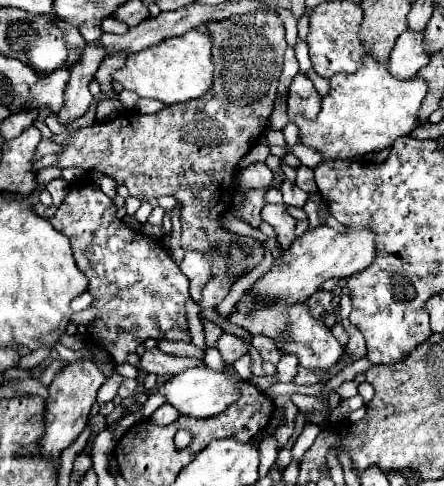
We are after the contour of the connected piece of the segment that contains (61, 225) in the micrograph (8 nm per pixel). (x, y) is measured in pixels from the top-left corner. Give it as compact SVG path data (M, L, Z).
M92 181L74 185L68 189L66 199L58 207L54 219L50 223L54 225L56 231L64 233L74 251L74 259L78 269L88 277L88 293L94 297L92 307L98 311L98 319L90 323L88 337L104 347L116 365L126 361L126 355L130 351L136 351L136 347L146 341L146 339L170 339L170 341L190 341L188 333L188 323L186 323L186 309L184 303L190 299L188 293L188 279L180 271L180 267L172 261L170 253L154 239L126 227L114 213L116 205L106 197L100 187Z

